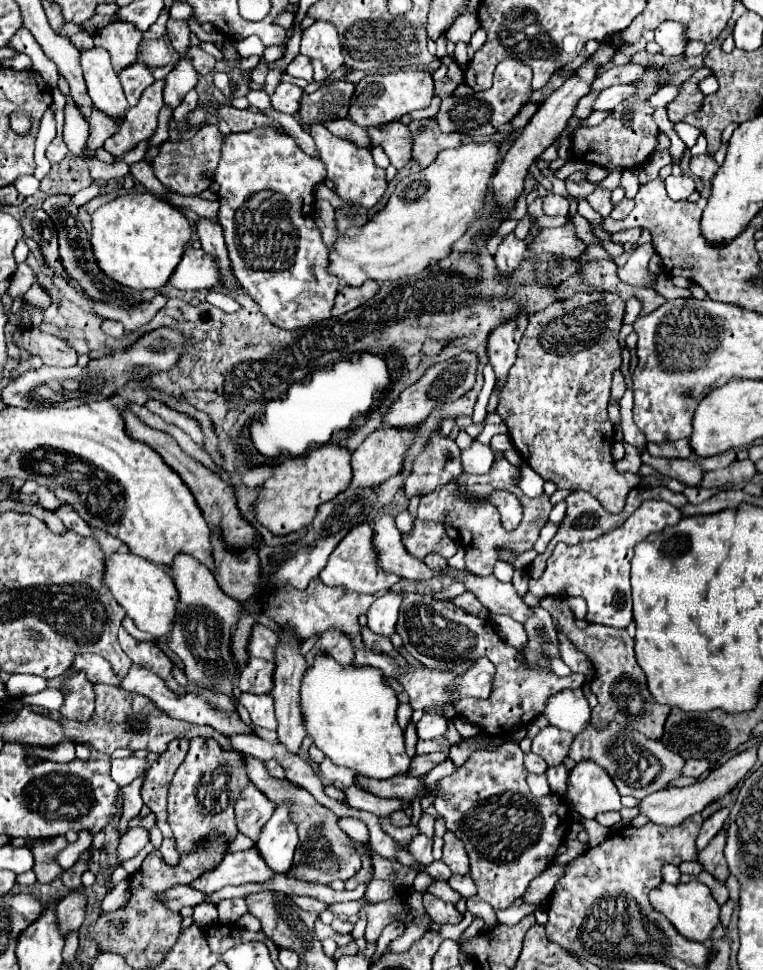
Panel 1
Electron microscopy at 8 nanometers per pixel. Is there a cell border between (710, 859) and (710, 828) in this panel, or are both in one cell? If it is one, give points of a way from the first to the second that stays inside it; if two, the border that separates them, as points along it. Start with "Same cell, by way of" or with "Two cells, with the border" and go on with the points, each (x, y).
Two cells, with the border (699, 853), (702, 850), (704, 850), (704, 848), (707, 848), (708, 844), (723, 829), (725, 829)

